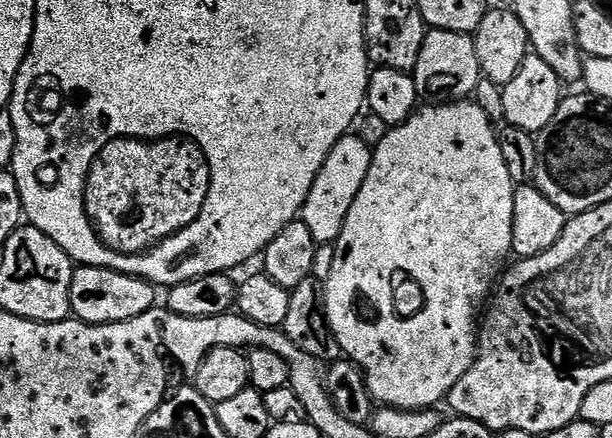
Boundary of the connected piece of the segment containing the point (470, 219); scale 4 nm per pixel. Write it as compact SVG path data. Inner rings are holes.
M474 100L419 105L411 118L401 122L399 126L389 127L385 133L378 146L376 142L373 147L374 155L372 168L368 168L368 180L364 180L364 188L360 188L360 193L356 195L352 209L348 212L348 220L344 220L344 228L337 242L333 243L332 272L328 272L328 280L324 283L326 315L343 355L362 370L366 387L375 403L402 410L425 410L437 407L441 398L443 401L450 395L456 380L460 380L460 376L464 376L464 372L472 368L474 359L478 356L480 311L503 273L502 261L512 254L512 204L516 187L512 176L508 176L504 156L500 153L495 123L491 122Z

